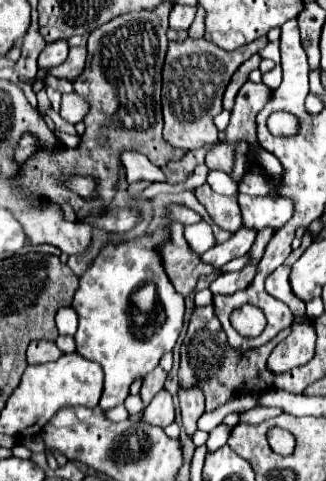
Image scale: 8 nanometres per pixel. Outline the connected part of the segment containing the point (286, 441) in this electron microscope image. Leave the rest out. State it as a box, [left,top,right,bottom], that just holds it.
[267,428,295,456]

